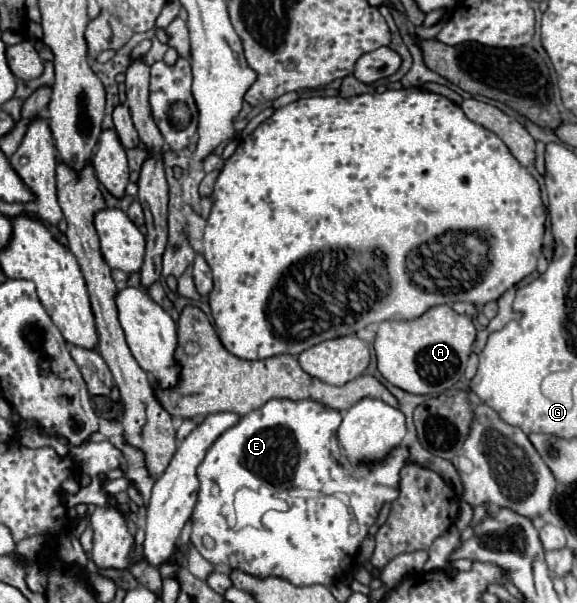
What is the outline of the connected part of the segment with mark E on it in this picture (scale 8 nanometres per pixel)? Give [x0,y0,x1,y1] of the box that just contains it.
[190,400,408,586]

